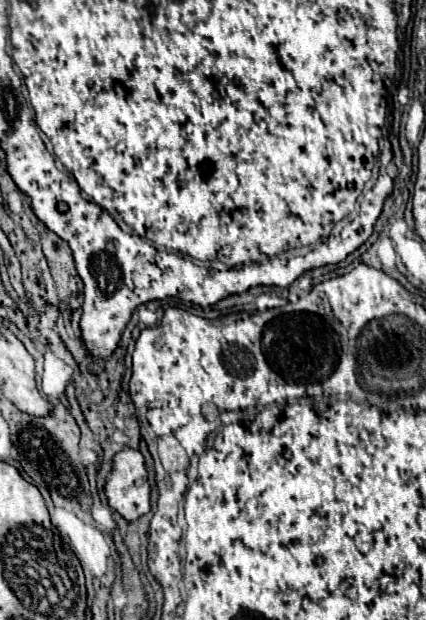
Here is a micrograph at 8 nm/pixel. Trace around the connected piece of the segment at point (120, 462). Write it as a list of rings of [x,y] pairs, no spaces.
[[[122,450],[114,454],[114,466],[106,478],[104,494],[126,522],[138,520],[150,510],[150,484],[144,458],[138,450]]]

